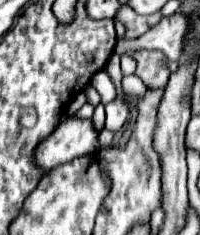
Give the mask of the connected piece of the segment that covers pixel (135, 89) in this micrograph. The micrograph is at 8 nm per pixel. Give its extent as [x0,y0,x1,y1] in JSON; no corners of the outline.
[121,75,147,96]

